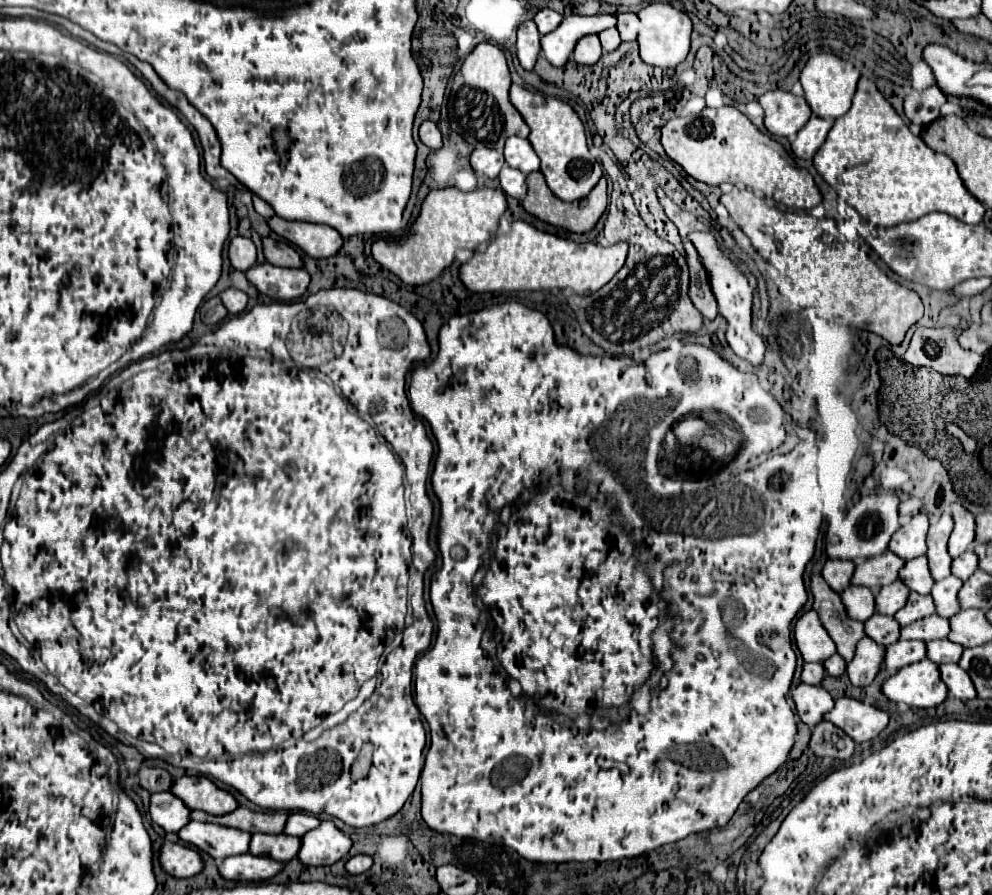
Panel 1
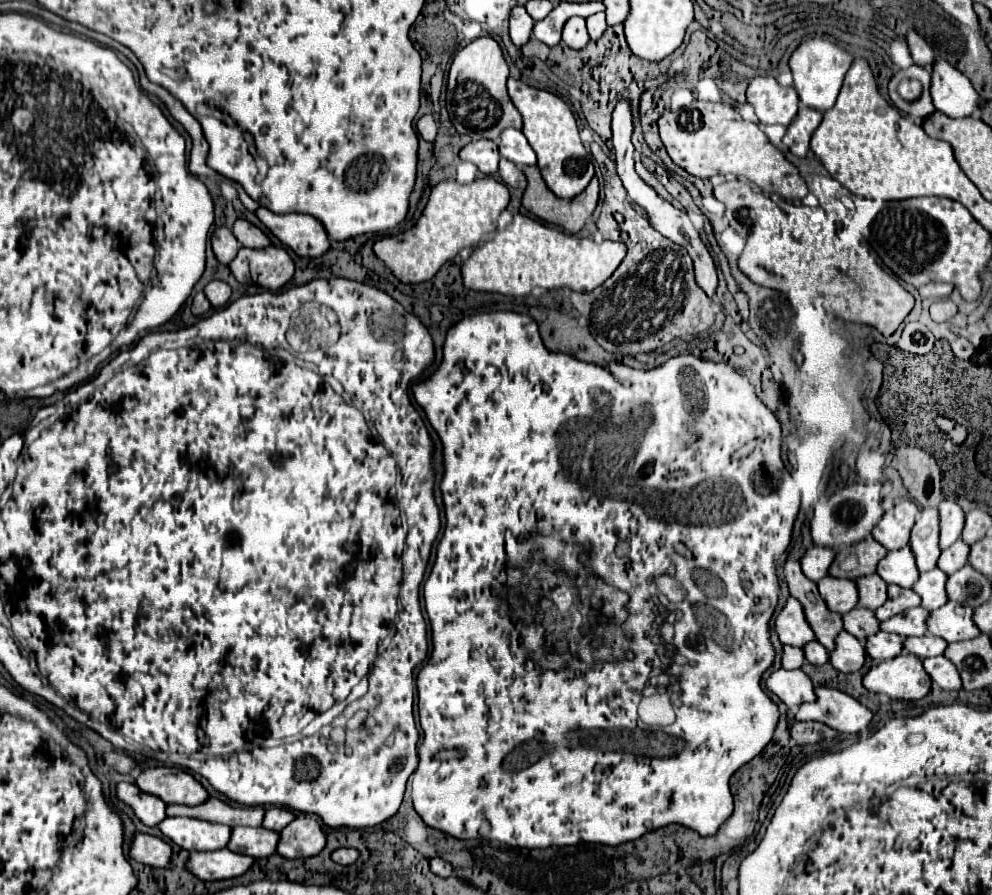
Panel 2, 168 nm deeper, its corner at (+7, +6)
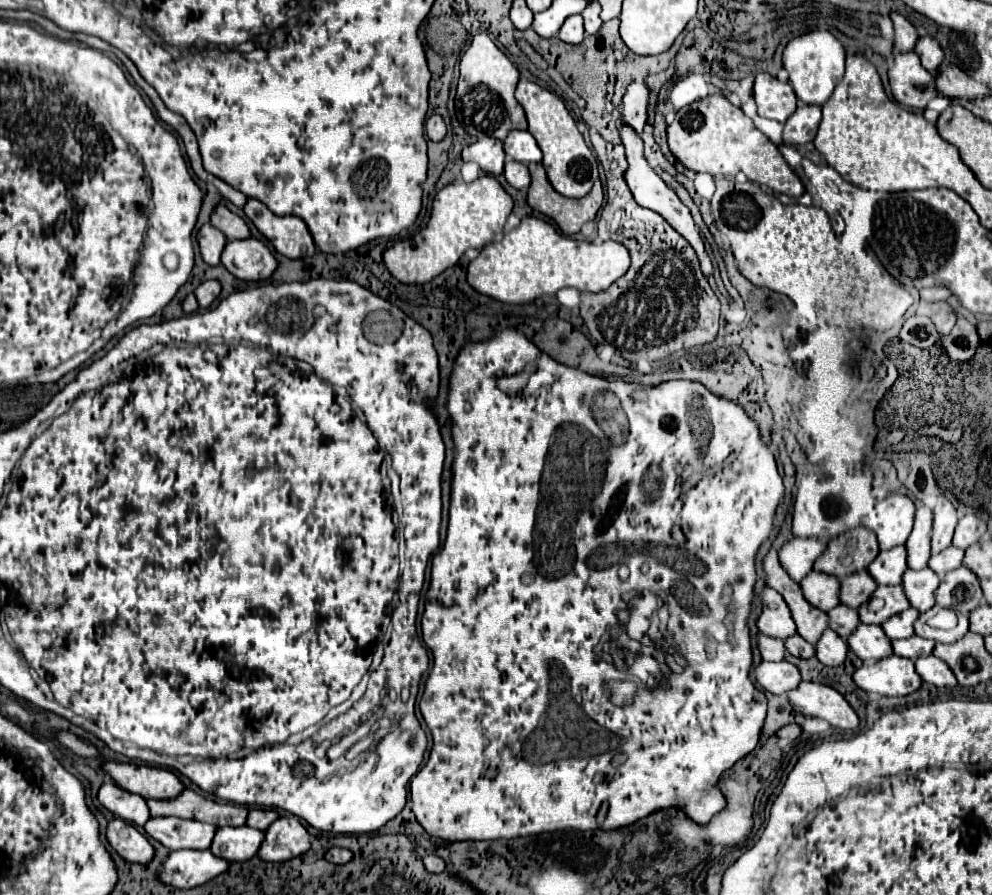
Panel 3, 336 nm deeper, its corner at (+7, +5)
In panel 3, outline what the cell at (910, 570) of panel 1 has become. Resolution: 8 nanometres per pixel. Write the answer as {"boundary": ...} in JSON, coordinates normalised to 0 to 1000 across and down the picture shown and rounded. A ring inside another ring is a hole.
{"boundary":[[[905,609],[895,616],[887,616],[885,622],[875,631],[875,640],[885,654],[907,654],[909,640],[913,638],[913,611]]]}

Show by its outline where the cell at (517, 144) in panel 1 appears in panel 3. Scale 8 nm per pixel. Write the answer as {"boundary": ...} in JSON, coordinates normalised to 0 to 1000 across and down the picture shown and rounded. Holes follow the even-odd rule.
{"boundary":[[[514,146],[512,153],[508,155],[508,169],[516,178],[524,182],[544,182],[546,180],[546,169],[542,166],[538,153],[532,146]]]}

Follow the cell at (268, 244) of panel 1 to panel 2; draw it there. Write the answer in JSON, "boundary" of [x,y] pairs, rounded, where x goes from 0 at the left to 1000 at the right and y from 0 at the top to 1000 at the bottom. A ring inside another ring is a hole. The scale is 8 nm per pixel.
{"boundary":[[[238,246],[238,250],[236,250],[236,264],[242,270],[242,275],[248,275],[248,277],[258,277],[260,279],[260,277],[266,277],[266,275],[274,273],[270,268],[270,264],[262,255],[254,253],[248,246]]]}

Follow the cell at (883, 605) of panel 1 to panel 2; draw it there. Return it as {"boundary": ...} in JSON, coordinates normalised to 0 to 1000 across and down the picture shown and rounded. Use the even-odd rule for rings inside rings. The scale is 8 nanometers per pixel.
{"boundary":[[[885,641],[865,646],[863,655],[865,655],[865,666],[867,666],[865,677],[869,677],[869,679],[883,682],[895,668],[895,653]]]}

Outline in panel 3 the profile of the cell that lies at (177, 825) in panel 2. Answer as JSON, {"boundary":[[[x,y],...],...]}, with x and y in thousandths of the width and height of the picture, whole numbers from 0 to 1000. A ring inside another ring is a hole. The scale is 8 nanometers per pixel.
{"boundary":[[[153,913],[147,917],[145,928],[161,940],[171,951],[175,949],[210,949],[218,924],[204,917],[181,913]]]}

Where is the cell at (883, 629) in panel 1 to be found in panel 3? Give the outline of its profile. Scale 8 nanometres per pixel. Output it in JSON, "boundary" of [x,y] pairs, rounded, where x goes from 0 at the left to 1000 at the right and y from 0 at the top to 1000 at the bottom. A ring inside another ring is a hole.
{"boundary":[[[843,676],[835,685],[835,698],[839,705],[843,705],[849,714],[853,714],[863,701],[865,701],[865,685],[853,676]]]}

